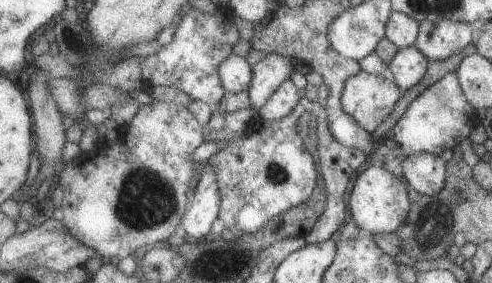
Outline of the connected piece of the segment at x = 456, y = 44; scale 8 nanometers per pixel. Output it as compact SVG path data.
M444 18L435 24L431 21L421 21L413 45L428 60L445 60L450 55L458 53L465 45L472 43L470 29L466 22Z

